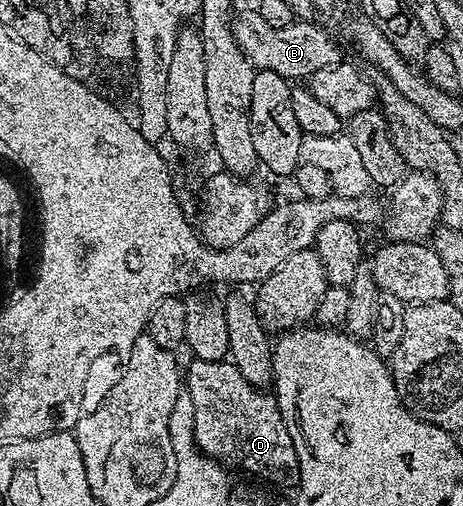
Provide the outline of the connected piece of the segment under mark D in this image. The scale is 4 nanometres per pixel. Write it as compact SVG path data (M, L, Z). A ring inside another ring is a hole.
M192 360L189 363L186 392L194 404L196 447L213 462L225 468L237 466L269 487L284 488L280 486L291 482L293 485L300 476L298 452L294 452L294 440L290 432L286 432L286 420L282 420L275 397L259 386L252 386L231 360Z

